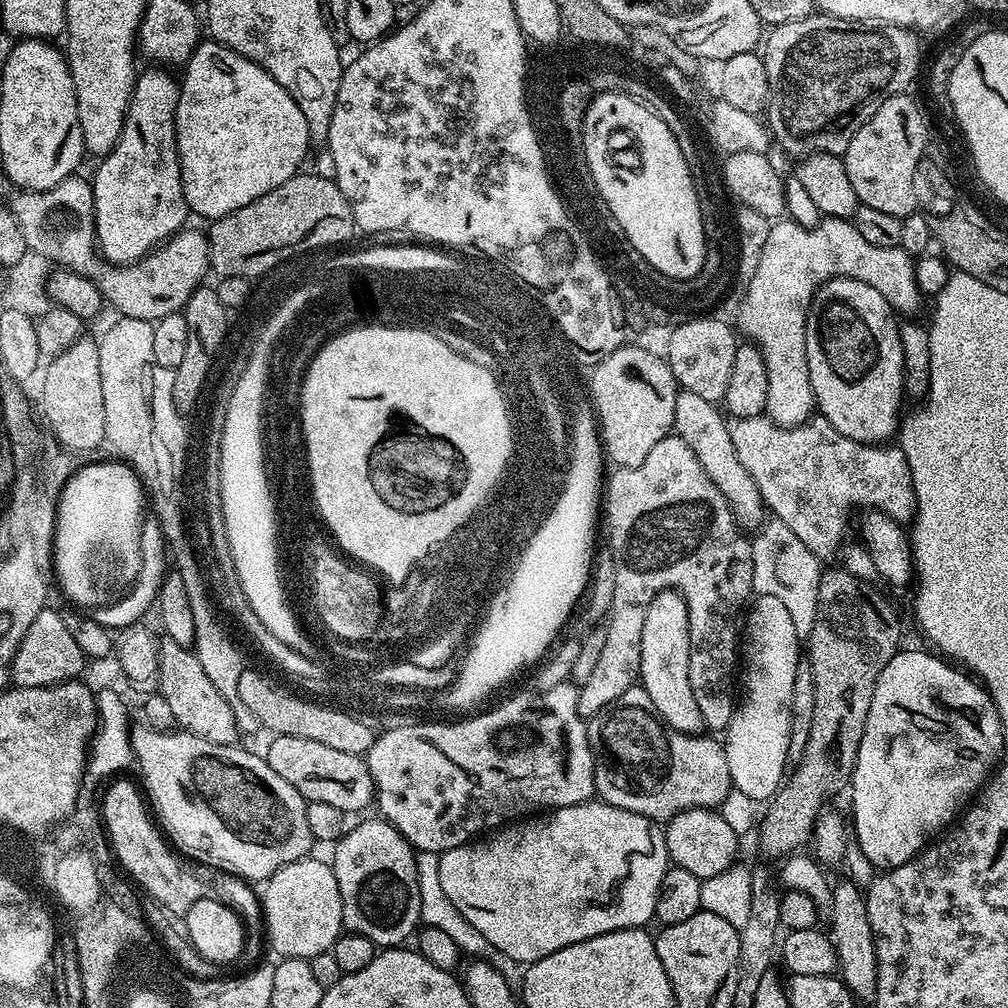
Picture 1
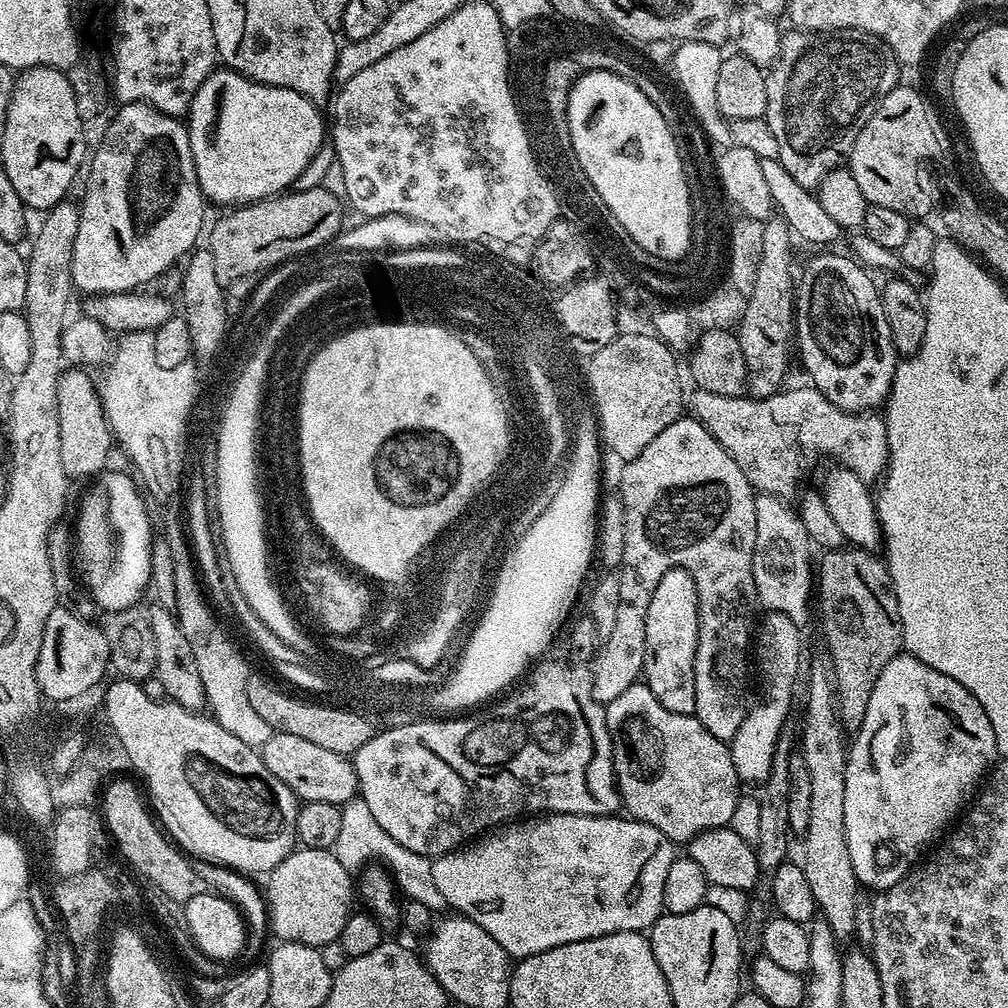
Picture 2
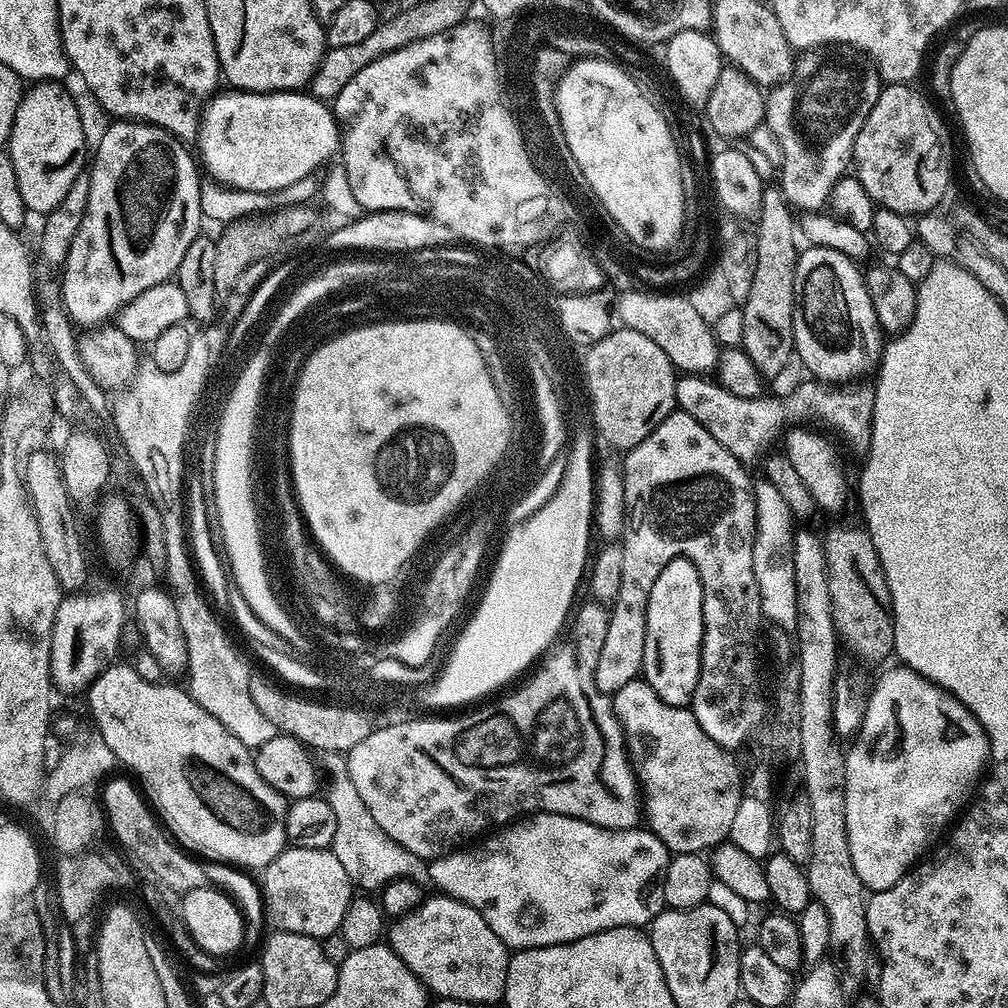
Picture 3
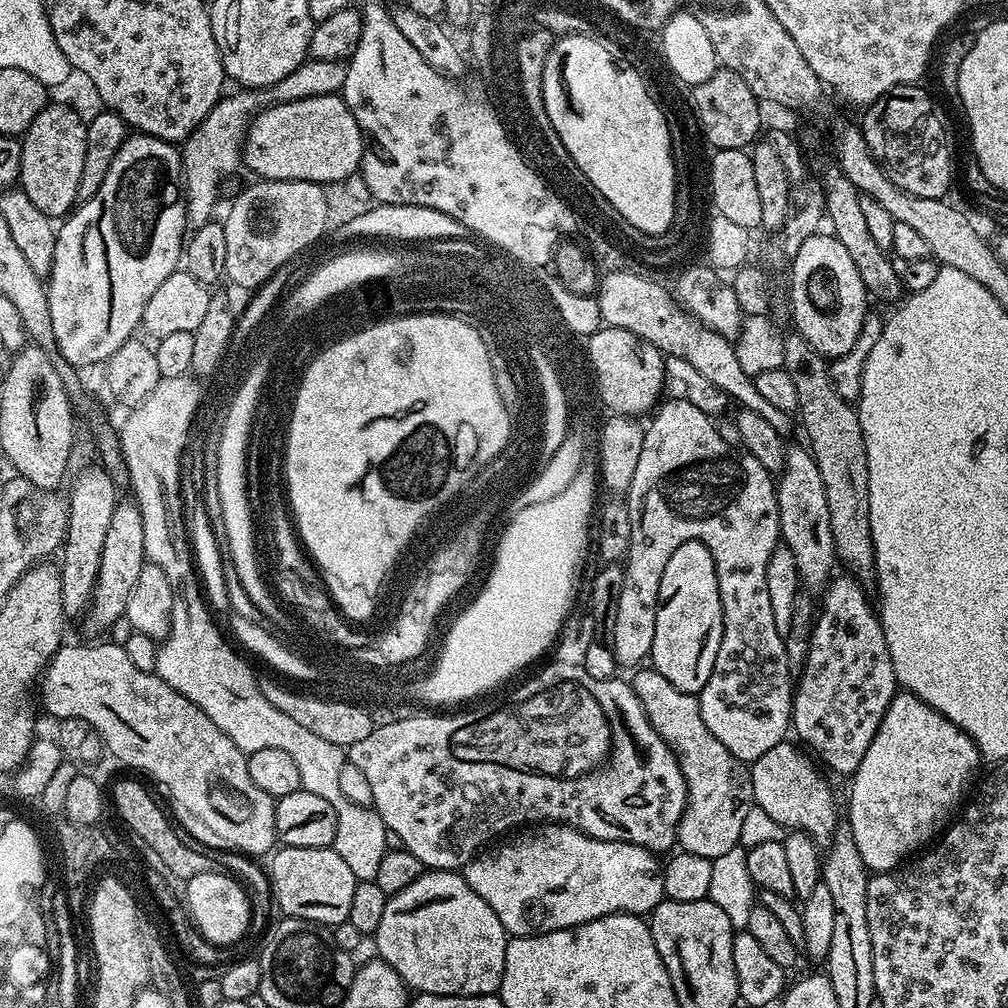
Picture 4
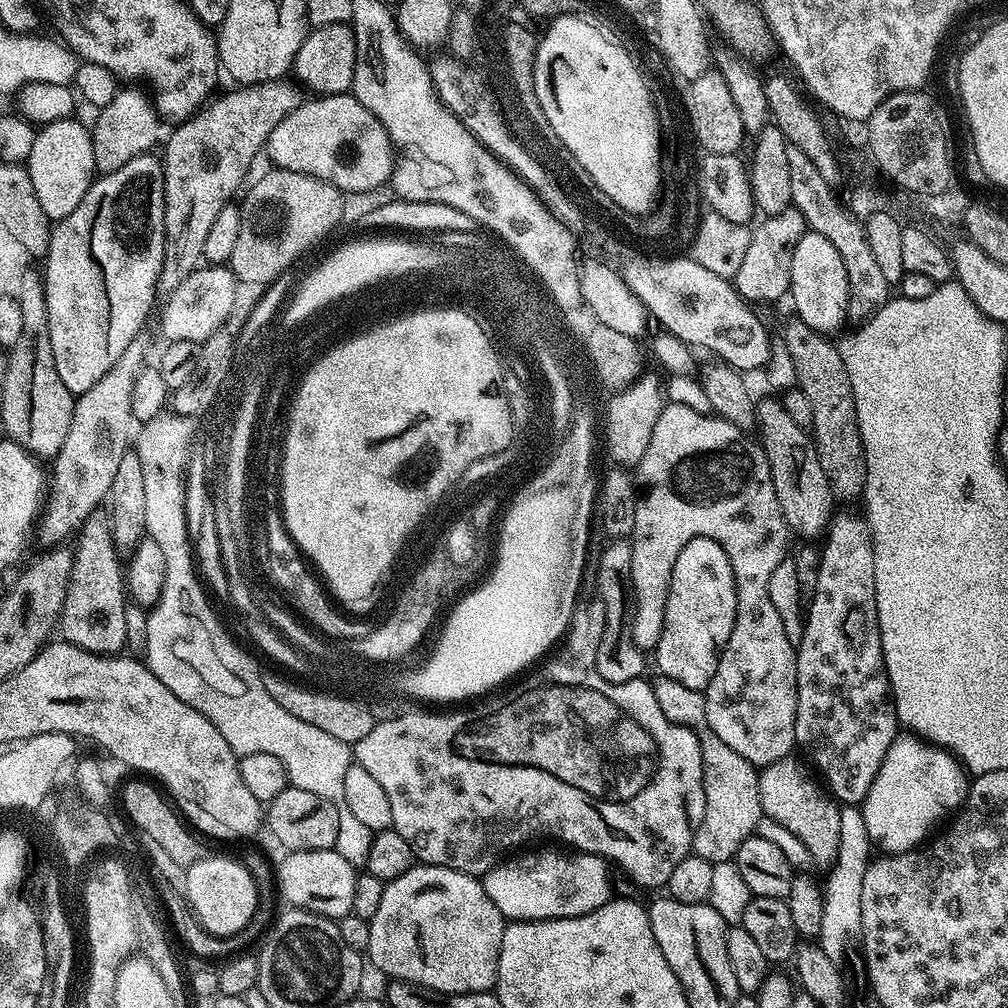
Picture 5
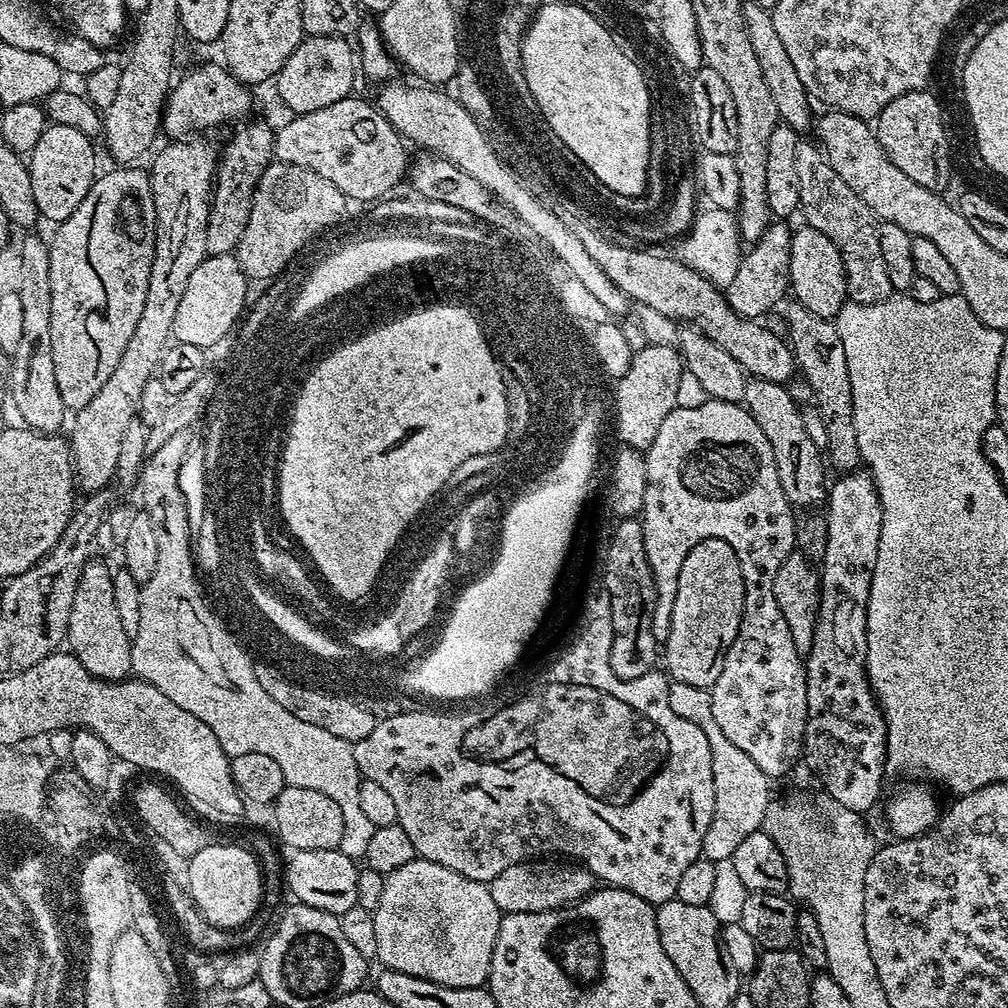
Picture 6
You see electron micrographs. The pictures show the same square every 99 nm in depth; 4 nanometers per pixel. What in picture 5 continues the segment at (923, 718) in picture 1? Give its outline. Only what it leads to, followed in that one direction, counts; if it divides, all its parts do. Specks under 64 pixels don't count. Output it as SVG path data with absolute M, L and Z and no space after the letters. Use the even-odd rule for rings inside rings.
M900 734L892 741L862 801L866 834L884 854L911 852L923 845L933 835L932 827L939 820L947 821L968 795L969 773L947 748L916 734L906 735L910 736Z

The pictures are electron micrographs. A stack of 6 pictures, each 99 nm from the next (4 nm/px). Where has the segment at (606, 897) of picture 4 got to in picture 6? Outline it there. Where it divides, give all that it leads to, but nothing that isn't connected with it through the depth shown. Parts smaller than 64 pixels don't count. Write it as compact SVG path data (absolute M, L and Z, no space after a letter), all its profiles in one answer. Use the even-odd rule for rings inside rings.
M540 858L535 862L506 866L506 870L502 870L502 874L498 874L498 878L492 880L490 889L493 894L494 902L500 907L502 913L541 912L542 910L564 908L568 904L575 904L577 900L581 900L583 896L593 891L594 877L587 868L583 866L573 866L568 862L560 862L564 864L547 864L546 861L547 859Z

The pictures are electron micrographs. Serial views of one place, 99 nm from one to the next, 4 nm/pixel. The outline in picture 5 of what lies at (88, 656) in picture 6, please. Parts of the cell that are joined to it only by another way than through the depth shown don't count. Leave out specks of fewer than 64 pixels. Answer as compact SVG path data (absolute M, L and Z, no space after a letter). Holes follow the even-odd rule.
M95 510L80 525L75 540L66 602L58 621L59 635L87 652L119 653L125 647L126 638L126 576L114 546L112 523L103 511Z

